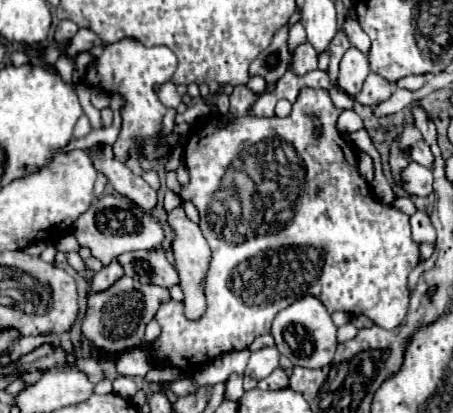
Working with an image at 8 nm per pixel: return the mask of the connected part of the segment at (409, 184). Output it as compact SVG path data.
M410 163L404 173L402 173L402 179L404 179L404 189L410 193L410 195L430 195L434 191L432 183L434 183L434 175L430 169L418 165L418 163Z

